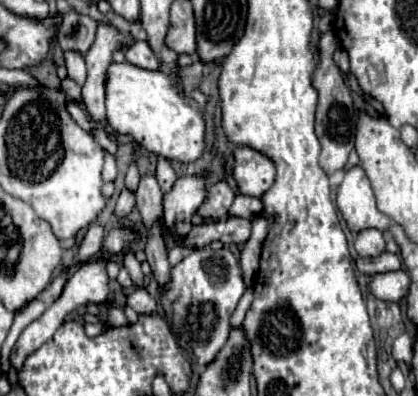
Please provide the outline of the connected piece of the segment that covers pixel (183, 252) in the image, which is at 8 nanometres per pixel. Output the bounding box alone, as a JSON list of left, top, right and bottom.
[169,245,193,265]

